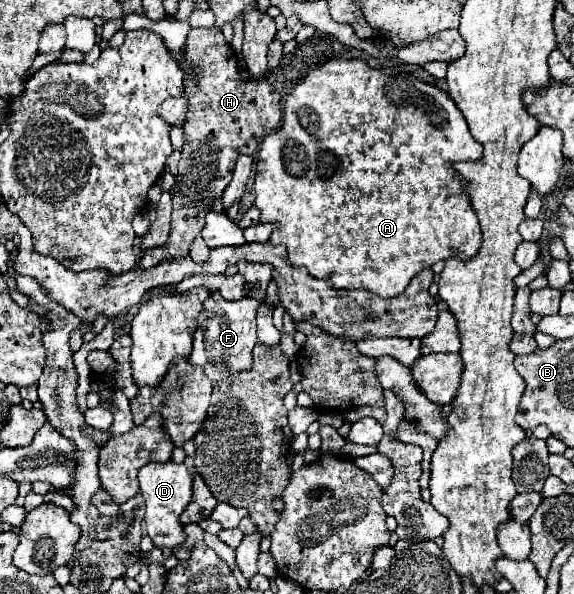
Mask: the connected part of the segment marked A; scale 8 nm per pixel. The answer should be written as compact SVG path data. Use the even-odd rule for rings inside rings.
M314 35L310 41L304 45L296 47L294 53L286 55L278 69L272 71L272 75L286 75L286 77L296 77L302 75L304 79L292 89L292 93L286 99L284 105L284 119L280 131L268 135L260 147L258 153L258 167L256 167L256 207L260 209L260 221L262 223L272 223L276 225L270 237L272 245L286 245L288 249L288 259L294 267L306 267L312 277L318 279L330 279L336 289L366 289L382 299L392 299L398 297L410 283L410 279L420 273L426 267L432 267L438 261L446 261L450 257L458 259L470 259L478 253L480 243L482 243L482 233L478 225L478 217L474 209L470 207L470 197L462 189L462 179L454 169L454 163L458 161L476 161L482 157L482 145L474 141L474 137L468 131L466 119L462 117L462 111L454 105L448 93L440 91L438 87L426 85L418 81L416 77L408 73L398 73L392 69L372 69L360 59L342 59L344 57L344 45L338 43L338 39L330 35Z

